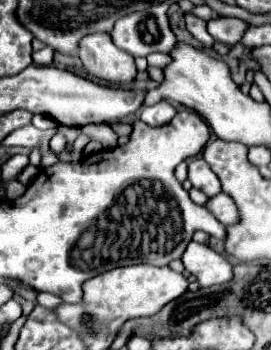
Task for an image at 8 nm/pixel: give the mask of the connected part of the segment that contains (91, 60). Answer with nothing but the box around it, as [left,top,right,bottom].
[78,33,138,85]

